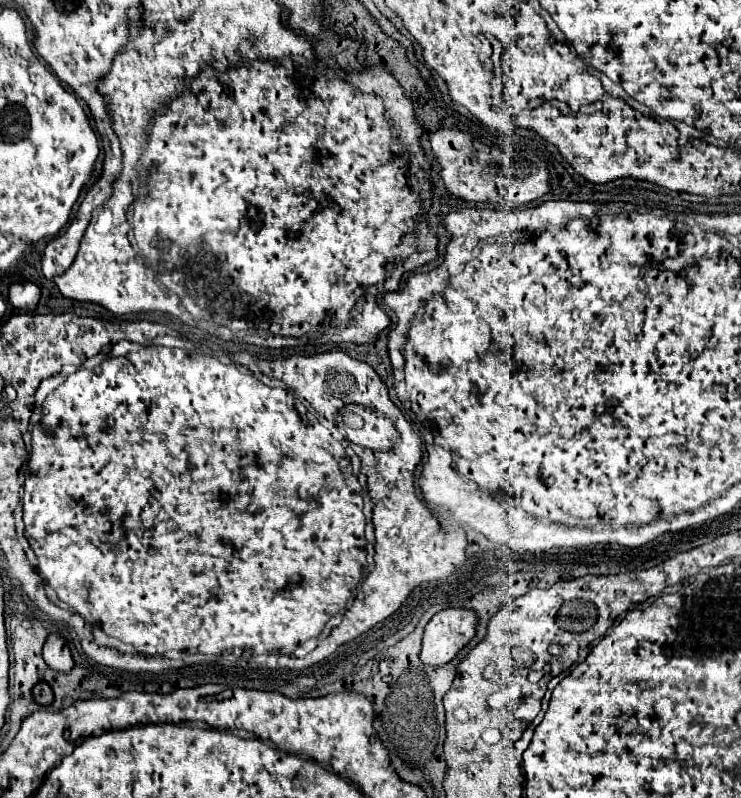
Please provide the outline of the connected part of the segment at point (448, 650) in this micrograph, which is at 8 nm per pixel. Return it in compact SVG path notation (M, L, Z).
M444 609L426 625L420 661L428 667L450 663L458 651L474 637L476 615L470 609Z

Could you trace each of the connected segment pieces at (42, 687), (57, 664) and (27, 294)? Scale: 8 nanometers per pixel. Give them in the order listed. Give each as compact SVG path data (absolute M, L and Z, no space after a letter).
M40 681L40 683L34 687L32 695L34 695L34 701L36 701L38 705L44 705L44 707L46 707L46 705L52 703L52 689L50 689L50 685L44 683L44 681Z
M50 635L46 639L42 657L50 669L60 671L60 673L68 673L74 667L74 661L70 657L70 649L60 635Z
M14 283L10 285L10 293L8 293L8 301L16 307L16 309L24 309L24 311L34 311L40 299L40 289L34 283Z

